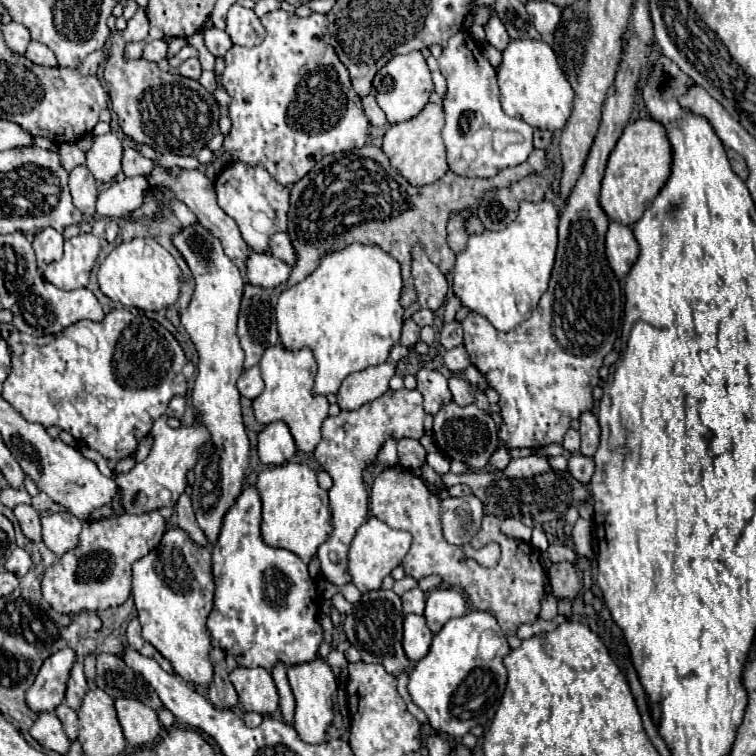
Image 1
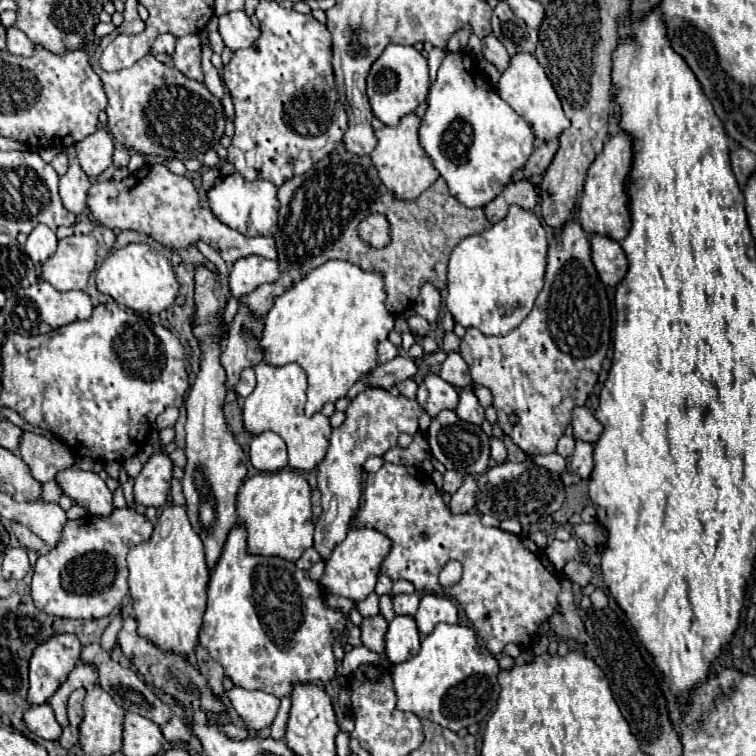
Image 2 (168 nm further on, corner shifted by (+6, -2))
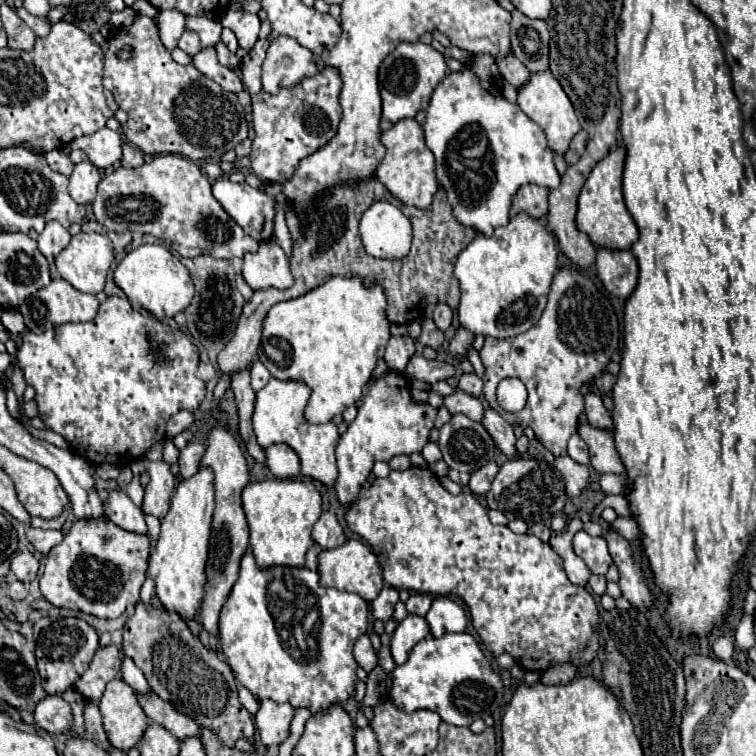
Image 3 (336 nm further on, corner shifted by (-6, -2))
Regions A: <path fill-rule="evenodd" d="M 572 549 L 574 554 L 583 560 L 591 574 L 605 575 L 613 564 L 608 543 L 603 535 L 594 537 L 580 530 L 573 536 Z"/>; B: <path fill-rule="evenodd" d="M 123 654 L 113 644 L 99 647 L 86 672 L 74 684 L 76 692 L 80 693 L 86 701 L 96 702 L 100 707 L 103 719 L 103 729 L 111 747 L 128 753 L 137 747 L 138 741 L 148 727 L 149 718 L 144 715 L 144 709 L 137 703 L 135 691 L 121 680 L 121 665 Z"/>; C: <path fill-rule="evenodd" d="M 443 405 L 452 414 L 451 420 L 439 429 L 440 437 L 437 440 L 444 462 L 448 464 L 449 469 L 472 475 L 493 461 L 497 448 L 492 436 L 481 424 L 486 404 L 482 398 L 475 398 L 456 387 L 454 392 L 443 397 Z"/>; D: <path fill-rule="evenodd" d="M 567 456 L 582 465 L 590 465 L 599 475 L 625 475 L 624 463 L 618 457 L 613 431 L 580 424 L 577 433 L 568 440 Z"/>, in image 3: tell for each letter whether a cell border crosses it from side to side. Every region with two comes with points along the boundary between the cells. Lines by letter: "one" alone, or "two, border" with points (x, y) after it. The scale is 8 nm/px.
A: one
B: two, border (119, 676), (114, 677), (105, 686), (103, 694), (97, 703)
C: two, border (452, 415), (459, 412), (480, 422)
D: two, border (577, 432), (587, 446), (589, 464)

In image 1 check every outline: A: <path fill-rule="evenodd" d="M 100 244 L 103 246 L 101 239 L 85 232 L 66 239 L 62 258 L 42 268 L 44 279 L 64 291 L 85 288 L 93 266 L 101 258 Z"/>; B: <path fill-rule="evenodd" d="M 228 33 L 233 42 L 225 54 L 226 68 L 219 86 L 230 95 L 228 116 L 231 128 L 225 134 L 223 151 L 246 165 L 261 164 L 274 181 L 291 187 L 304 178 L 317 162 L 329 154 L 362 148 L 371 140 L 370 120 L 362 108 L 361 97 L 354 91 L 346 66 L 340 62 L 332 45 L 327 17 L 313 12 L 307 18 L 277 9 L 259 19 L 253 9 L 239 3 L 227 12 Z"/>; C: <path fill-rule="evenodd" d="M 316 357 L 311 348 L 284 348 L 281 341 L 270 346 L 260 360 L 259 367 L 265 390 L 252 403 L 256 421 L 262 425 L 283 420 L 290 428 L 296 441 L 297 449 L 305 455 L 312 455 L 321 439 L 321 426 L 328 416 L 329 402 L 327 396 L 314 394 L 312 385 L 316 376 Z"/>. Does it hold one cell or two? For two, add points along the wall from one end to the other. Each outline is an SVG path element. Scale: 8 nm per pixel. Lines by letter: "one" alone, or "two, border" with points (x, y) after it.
A: one
B: two, border (260, 19), (265, 31), (260, 42), (250, 46), (233, 45)
C: one

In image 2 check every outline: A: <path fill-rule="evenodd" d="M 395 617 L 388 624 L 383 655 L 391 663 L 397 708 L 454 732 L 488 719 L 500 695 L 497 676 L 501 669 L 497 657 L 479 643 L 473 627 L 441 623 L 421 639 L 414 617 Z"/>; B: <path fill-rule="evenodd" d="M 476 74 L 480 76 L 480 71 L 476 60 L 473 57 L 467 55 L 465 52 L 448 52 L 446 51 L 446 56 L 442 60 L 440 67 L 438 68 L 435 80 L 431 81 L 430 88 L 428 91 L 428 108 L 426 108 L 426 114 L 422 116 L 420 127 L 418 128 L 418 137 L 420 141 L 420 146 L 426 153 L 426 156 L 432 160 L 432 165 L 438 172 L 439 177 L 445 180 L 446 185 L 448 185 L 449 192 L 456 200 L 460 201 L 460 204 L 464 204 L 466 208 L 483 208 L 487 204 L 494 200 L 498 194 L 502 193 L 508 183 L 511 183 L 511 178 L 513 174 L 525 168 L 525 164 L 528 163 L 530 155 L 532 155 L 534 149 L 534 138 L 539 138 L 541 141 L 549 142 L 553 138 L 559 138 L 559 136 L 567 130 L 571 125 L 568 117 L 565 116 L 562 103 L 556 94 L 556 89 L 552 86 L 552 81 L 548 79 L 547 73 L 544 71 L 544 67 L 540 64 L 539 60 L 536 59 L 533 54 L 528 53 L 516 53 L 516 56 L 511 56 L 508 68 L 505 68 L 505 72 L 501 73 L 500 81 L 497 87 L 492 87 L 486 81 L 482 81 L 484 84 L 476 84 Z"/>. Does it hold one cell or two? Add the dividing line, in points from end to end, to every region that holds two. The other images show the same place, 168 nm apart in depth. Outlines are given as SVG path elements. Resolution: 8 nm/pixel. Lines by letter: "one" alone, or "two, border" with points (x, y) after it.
A: two, border (421, 639), (419, 650), (414, 655), (391, 665)
B: two, border (496, 88), (496, 92), (524, 120), (535, 136)

